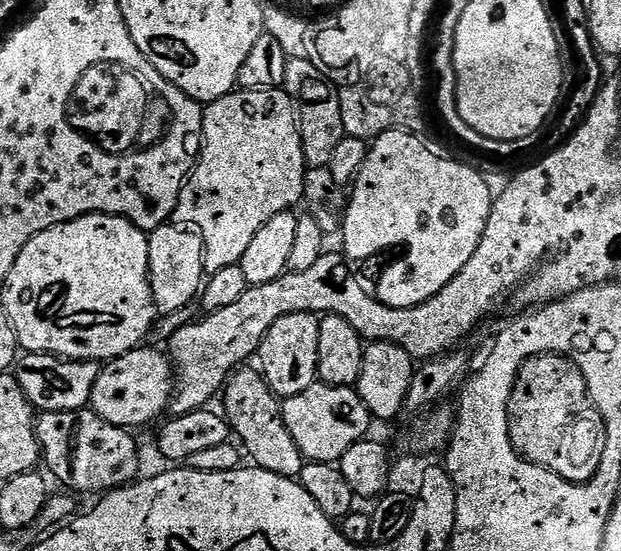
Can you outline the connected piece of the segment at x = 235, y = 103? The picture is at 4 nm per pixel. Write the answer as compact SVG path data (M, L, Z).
M237 88L204 106L204 144L200 148L199 159L184 184L180 205L172 213L171 221L195 227L200 239L204 241L204 269L209 275L217 274L222 268L239 263L246 247L250 245L250 240L254 240L258 228L262 228L262 224L266 224L270 216L278 216L301 205L305 173L306 163L302 152L296 104L290 95L283 88Z

